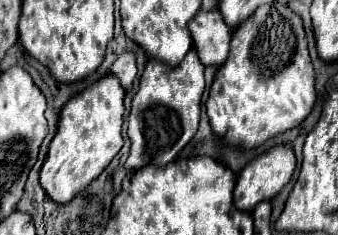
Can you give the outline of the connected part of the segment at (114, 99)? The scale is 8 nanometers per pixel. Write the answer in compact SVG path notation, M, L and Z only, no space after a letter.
M114 75L102 77L62 107L58 131L40 169L40 183L52 201L62 205L72 201L108 167L122 147L122 115L124 89Z

